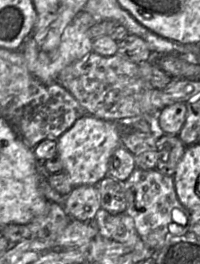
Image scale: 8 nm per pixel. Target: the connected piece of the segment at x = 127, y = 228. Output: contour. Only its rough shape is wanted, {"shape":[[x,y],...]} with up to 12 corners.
{"shape":[[104,213],[94,221],[99,234],[135,245],[140,238],[125,213]]}

